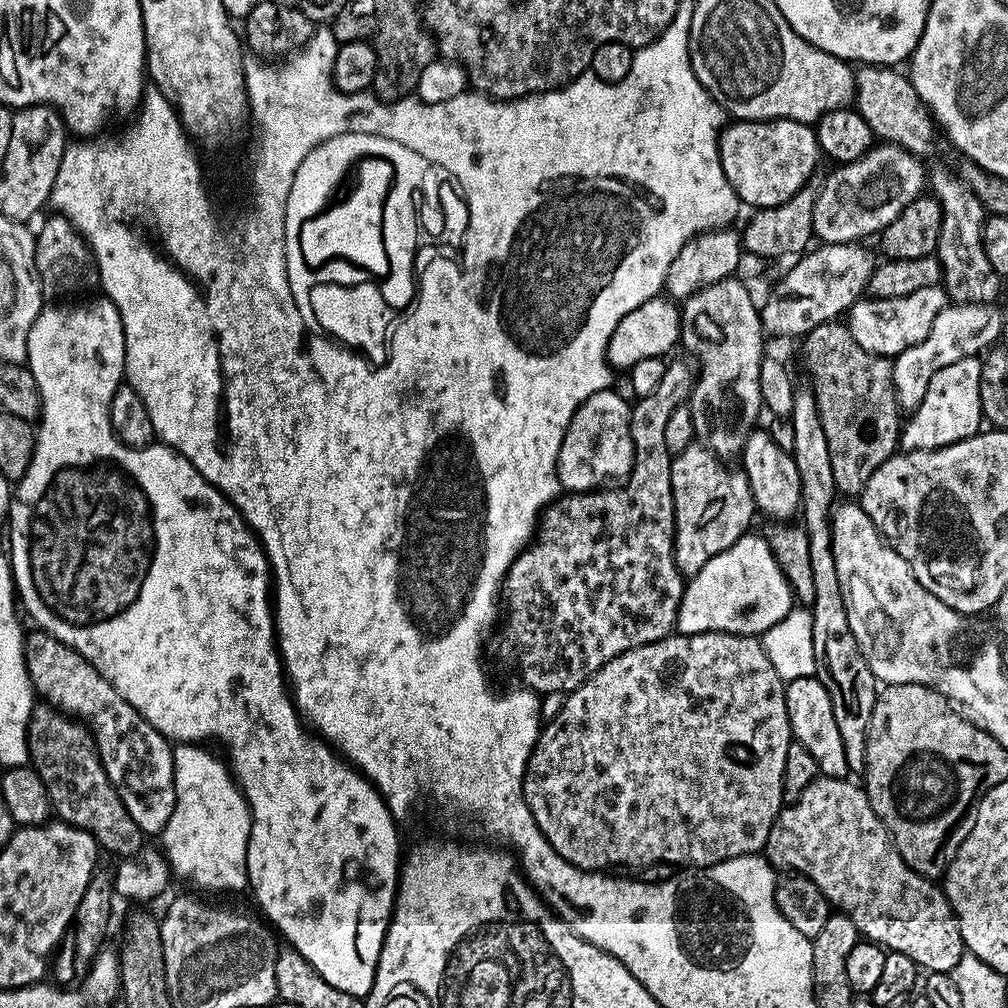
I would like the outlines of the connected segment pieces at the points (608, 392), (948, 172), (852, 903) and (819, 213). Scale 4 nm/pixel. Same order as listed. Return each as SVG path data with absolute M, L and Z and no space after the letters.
M607 388L598 394L590 394L590 398L578 406L570 426L564 430L562 446L556 459L556 476L561 489L590 492L609 482L623 481L636 462L636 447L630 432L631 421L629 401L624 401L616 390Z
M951 167L931 169L930 192L942 210L935 257L940 261L942 287L953 304L991 304L1000 292L1001 277L990 266L982 242L986 209L984 203L966 186Z
M819 775L814 782L810 782L810 786L806 786L806 790L802 790L802 794L798 794L798 798L793 804L784 804L780 813L777 814L776 820L772 823L768 840L764 843L762 849L763 855L768 863L777 870L787 870L789 873L810 878L810 882L814 882L814 886L818 886L818 890L822 890L822 894L828 899L829 905L837 913L848 916L850 922L854 922L857 933L863 939L871 940L873 944L880 945L881 948L888 952L908 955L921 969L928 972L947 972L951 974L966 949L964 939L960 933L960 927L956 921L956 915L950 906L947 896L944 894L943 887L939 883L933 882L929 877L920 876L905 862L902 854L898 854L895 844L892 843L892 836L886 830L886 826L880 821L878 814L874 814L874 810L868 801L868 793L864 791L859 783L851 784L850 781L851 779L848 778L839 780L833 776Z
M880 142L862 158L833 167L833 172L825 181L821 181L820 192L815 198L813 237L826 244L851 244L863 241L863 236L875 237L886 226L890 226L890 222L894 222L894 218L898 218L898 214L902 214L902 210L906 210L910 202L917 200L925 191L926 168L924 172L920 164L923 163L917 157L911 156L897 144Z

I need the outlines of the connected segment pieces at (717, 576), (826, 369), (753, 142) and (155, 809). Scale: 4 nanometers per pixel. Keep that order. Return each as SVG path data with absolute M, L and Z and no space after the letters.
M745 534L722 554L710 558L696 576L684 585L675 631L681 636L699 632L733 632L759 637L770 626L782 622L794 607L792 588L763 535Z
M829 322L820 324L803 337L804 368L808 371L810 387L816 395L818 410L822 418L822 430L826 430L826 442L830 446L830 470L834 470L834 482L837 493L848 498L859 497L866 486L870 474L882 466L890 457L897 455L902 431L902 409L892 377L892 360L887 356L879 356L870 350L862 350L858 342L854 342L854 334L850 334L847 323Z
M755 120L729 123L720 133L719 156L723 173L741 203L759 210L785 204L804 184L809 183L822 153L811 125L793 120Z
M32 630L24 642L24 661L35 695L43 703L83 722L93 738L102 766L118 790L130 818L146 834L163 833L176 805L173 745L150 726L118 690L78 650L58 642L48 632Z

